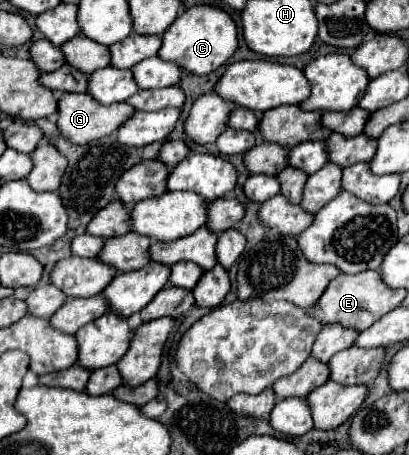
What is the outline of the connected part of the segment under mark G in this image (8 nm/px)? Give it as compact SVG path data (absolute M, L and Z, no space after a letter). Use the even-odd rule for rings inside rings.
M62 94L62 98L58 100L58 118L56 118L56 126L60 130L60 134L76 144L76 146L84 146L86 142L92 142L94 138L102 138L112 134L114 130L118 130L118 126L130 118L134 110L130 110L130 106L126 106L124 102L118 102L114 106L98 106L98 102L94 102L90 98L90 94Z

